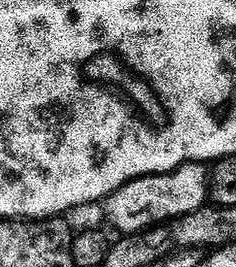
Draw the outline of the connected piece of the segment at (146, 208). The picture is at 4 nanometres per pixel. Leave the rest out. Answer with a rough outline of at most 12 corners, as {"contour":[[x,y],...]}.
{"contour":[[205,163],[145,176],[104,201],[118,234],[207,207]]}

